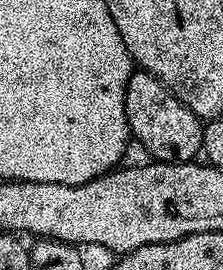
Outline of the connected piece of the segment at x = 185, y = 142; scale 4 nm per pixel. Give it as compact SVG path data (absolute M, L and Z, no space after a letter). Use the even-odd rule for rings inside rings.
M134 72L126 84L126 120L133 139L144 145L144 150L158 162L191 162L201 153L204 144L204 126L201 119L182 100L178 100L162 85L160 79L147 72Z

